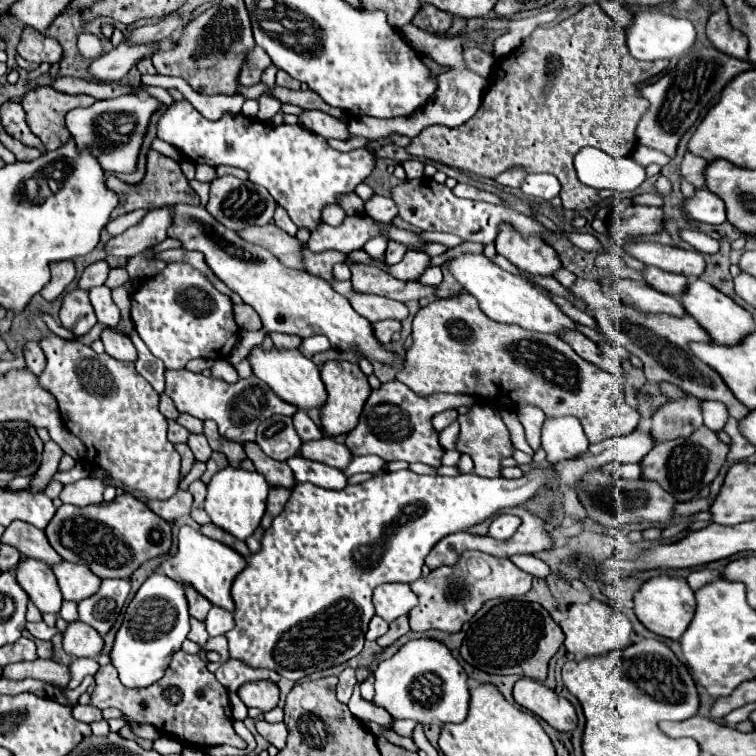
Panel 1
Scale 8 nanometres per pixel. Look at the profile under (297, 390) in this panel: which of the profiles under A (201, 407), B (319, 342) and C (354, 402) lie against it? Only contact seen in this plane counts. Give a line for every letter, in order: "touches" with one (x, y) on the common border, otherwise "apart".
A: touches (275, 392)
B: touches (304, 354)
C: touches (324, 387)

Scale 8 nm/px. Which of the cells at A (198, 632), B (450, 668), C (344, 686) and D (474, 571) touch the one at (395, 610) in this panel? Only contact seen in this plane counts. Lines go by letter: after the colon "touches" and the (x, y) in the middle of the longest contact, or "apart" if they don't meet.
A: apart
B: apart
C: apart
D: touches (415, 596)

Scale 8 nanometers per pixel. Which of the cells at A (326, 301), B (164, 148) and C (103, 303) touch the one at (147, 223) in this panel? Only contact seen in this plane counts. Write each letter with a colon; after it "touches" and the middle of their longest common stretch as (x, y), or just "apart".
A: touches (170, 222)
B: apart
C: apart

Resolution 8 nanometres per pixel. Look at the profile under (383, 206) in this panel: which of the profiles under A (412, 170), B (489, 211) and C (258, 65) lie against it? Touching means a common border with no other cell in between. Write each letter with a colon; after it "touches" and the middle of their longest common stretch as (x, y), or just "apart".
A: apart
B: touches (395, 204)
C: apart

